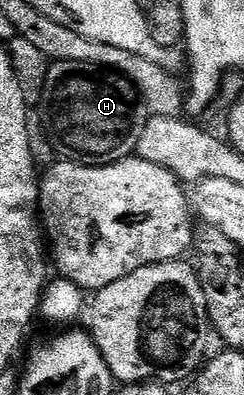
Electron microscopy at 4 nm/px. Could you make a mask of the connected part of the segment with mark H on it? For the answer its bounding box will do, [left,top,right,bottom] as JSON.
[40,62,142,166]

